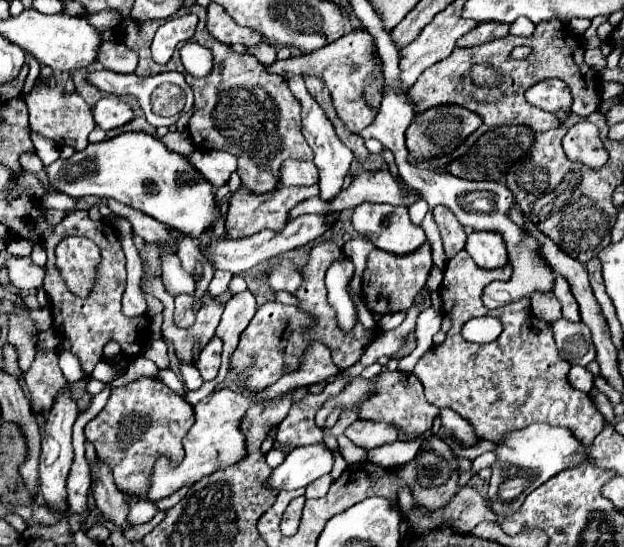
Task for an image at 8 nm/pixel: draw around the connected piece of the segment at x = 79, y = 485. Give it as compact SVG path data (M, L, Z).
M104 388L100 394L92 398L92 406L80 413L73 426L72 445L74 459L70 474L68 474L68 506L72 512L82 514L82 524L86 520L86 496L90 488L90 466L84 458L84 427L86 424L106 406L110 396L110 390Z

